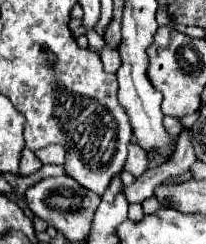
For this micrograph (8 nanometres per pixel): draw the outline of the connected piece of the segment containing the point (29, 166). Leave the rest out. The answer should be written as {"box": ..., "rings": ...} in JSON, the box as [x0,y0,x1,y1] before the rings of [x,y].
{"box":[19,149,43,177],"rings":[[[25,149],[23,155],[21,155],[21,169],[19,169],[19,175],[21,175],[21,177],[27,177],[27,175],[35,173],[37,169],[41,169],[41,165],[43,165],[43,163],[37,161],[35,153],[33,153],[31,149]]]}

